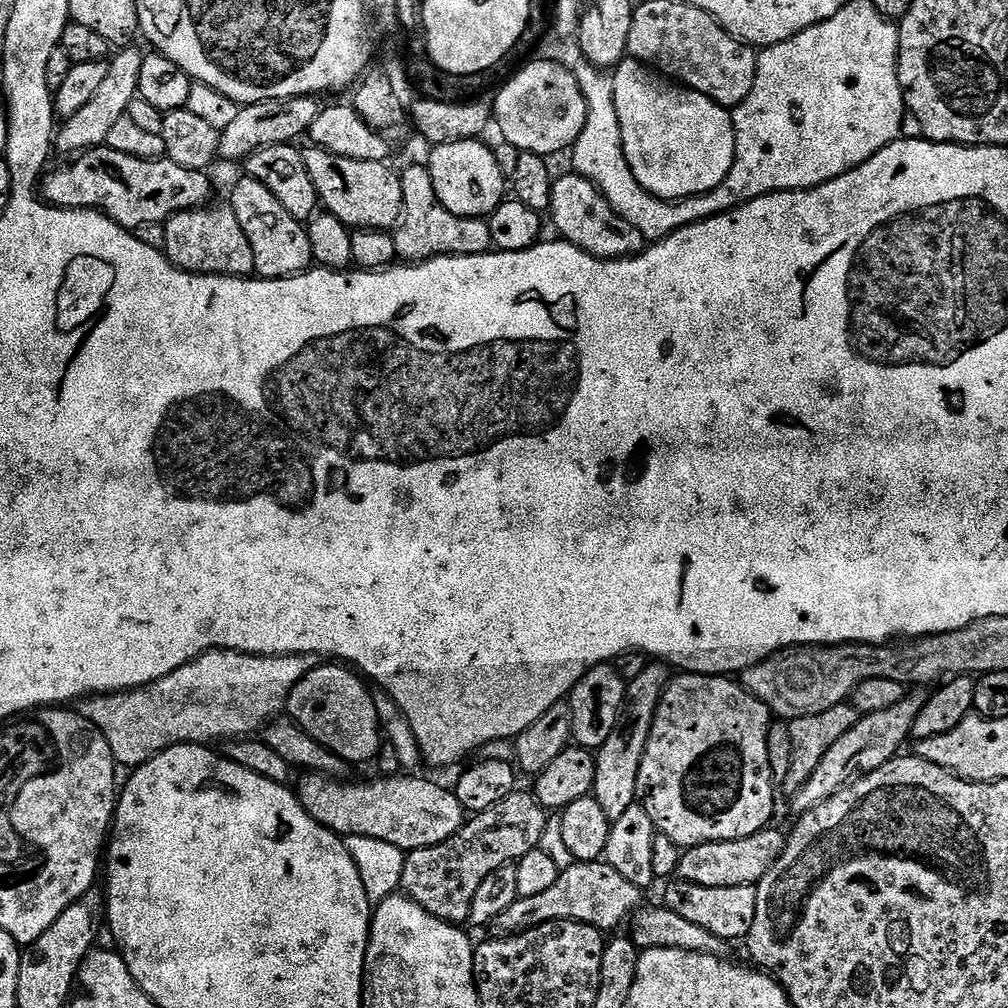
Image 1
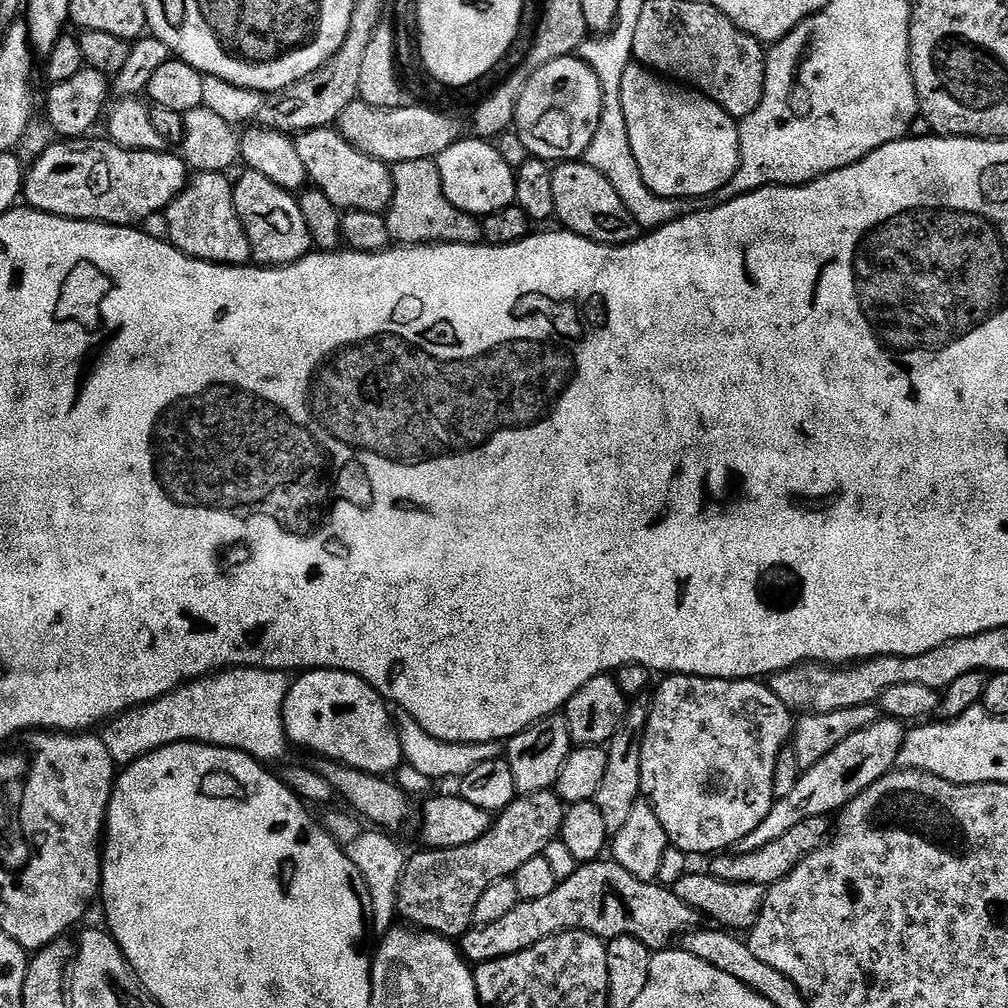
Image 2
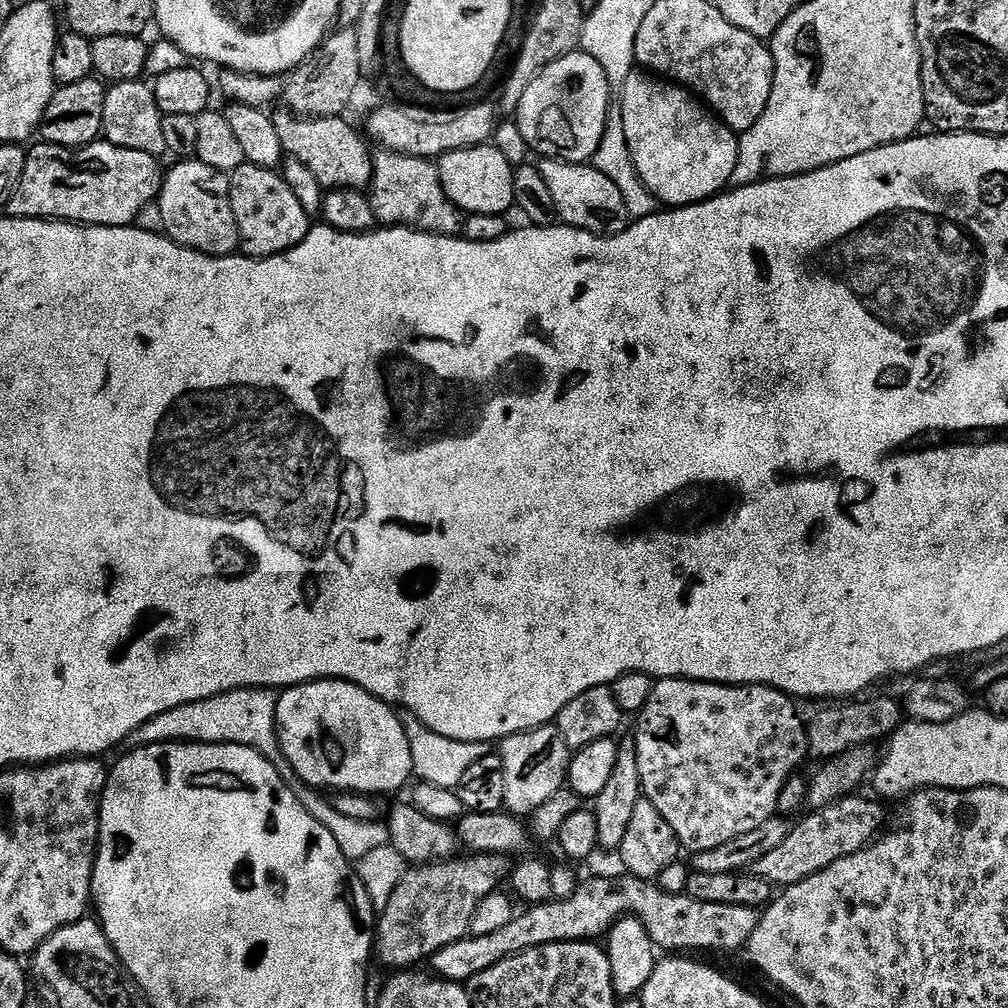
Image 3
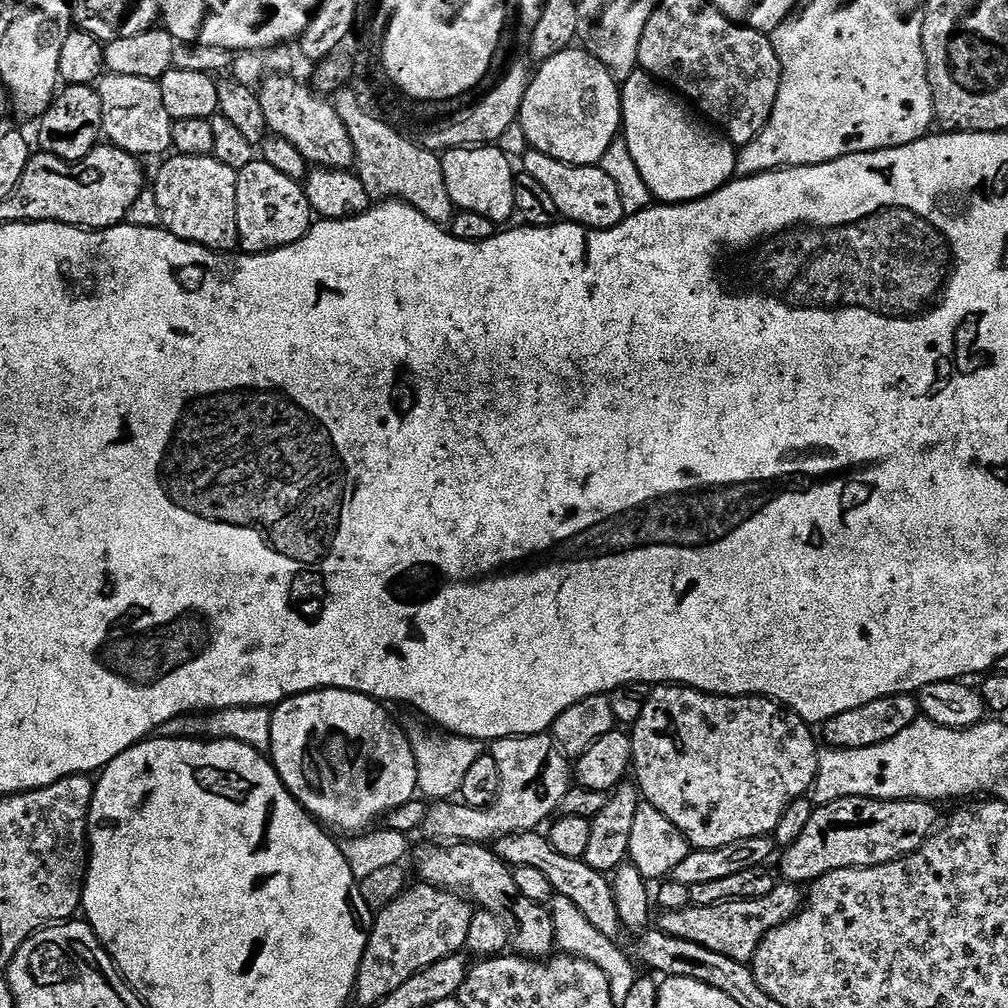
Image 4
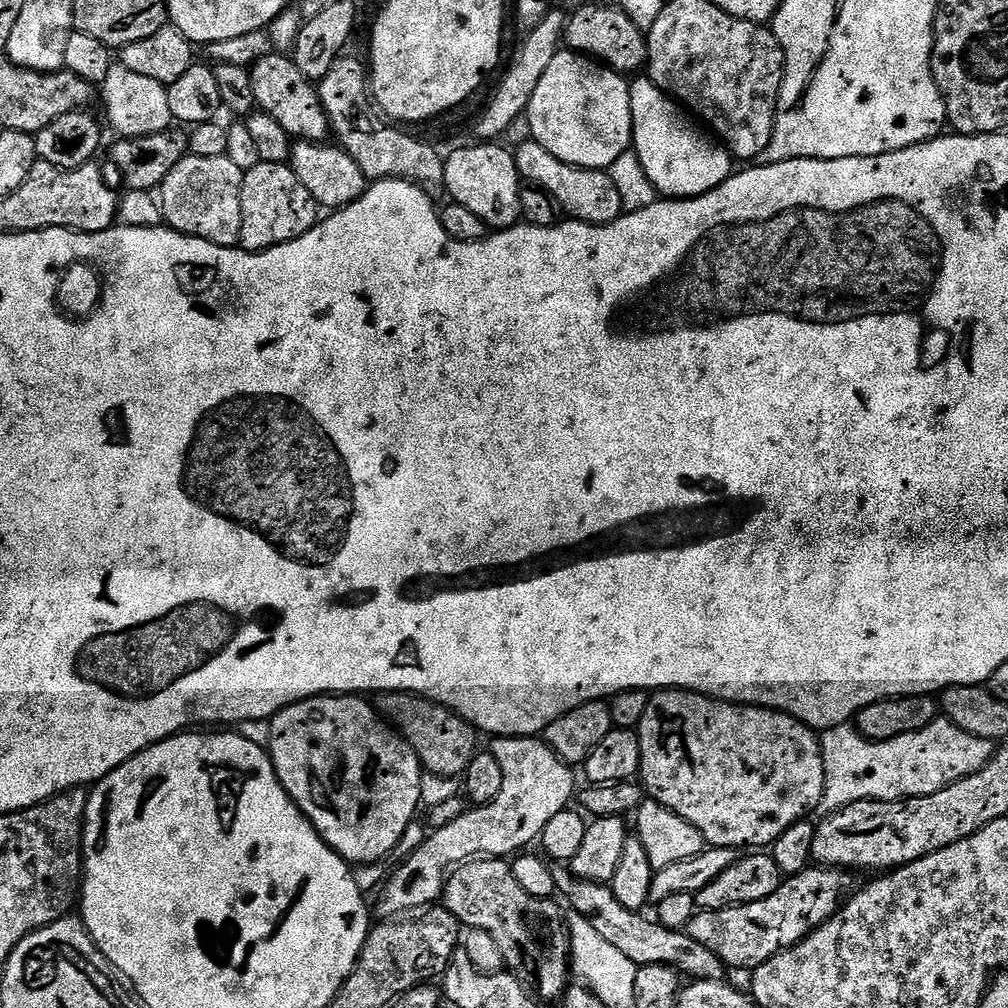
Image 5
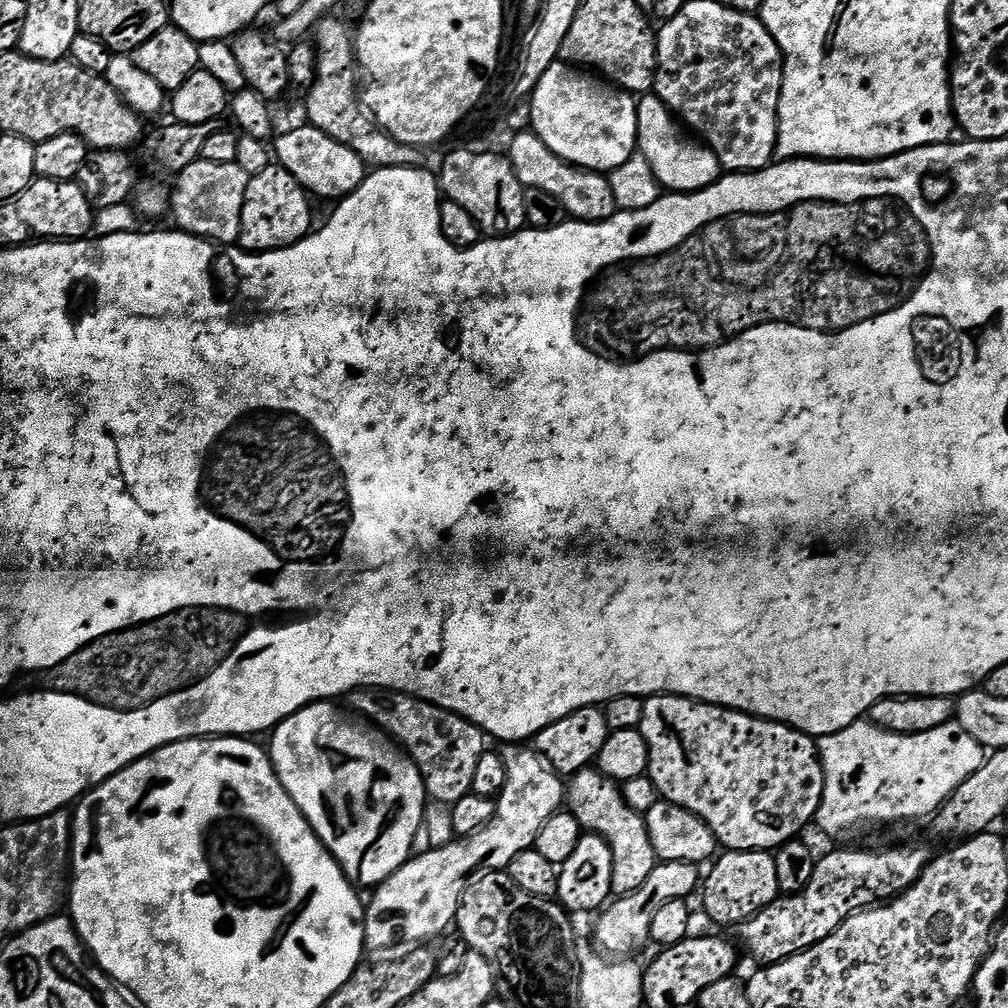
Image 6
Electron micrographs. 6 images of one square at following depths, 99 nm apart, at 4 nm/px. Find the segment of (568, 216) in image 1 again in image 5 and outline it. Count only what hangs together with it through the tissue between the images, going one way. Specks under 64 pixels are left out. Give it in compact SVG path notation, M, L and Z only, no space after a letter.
M529 142L515 149L516 168L520 171L521 181L554 194L561 209L568 212L573 221L582 224L612 224L619 220L624 207L618 189L614 187L611 175L598 168L579 168L562 162L550 154L542 145Z

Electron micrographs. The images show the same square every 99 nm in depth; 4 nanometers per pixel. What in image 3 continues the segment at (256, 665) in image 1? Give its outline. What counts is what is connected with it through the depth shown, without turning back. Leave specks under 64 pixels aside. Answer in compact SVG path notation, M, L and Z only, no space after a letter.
M239 688L238 690L223 692L214 698L206 698L202 702L178 706L166 714L158 714L158 718L146 722L137 732L132 733L130 740L136 746L174 744L177 742L187 742L189 744L237 744L238 746L253 748L254 751L261 754L272 754L278 748L276 738L277 699L277 693L266 688Z

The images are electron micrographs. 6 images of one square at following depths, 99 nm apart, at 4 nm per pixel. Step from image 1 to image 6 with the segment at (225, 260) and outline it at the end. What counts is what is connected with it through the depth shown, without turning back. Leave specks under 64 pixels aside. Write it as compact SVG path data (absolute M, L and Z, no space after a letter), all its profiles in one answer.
M195 160L175 177L176 189L170 192L170 216L176 219L175 227L213 244L235 245L242 230L242 206L246 202L249 179L246 170L235 163Z

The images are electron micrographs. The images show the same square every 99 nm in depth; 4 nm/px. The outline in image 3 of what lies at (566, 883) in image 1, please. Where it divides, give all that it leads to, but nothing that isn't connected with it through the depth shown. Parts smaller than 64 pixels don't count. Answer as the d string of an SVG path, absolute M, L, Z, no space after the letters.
M627 874L600 876L597 880L584 880L573 896L565 900L553 898L547 904L525 907L505 928L495 934L469 934L458 942L450 942L450 946L442 946L442 950L435 952L431 958L431 971L438 974L441 980L464 986L470 978L474 978L474 974L482 974L482 970L490 970L490 966L517 956L519 952L567 940L599 941L623 916L635 916L640 920L657 949L664 951L665 948L668 951L665 953L668 954L736 952L739 948L740 951L747 949L750 934L754 934L760 921L760 912L754 908L698 902L687 894L666 894L654 882Z

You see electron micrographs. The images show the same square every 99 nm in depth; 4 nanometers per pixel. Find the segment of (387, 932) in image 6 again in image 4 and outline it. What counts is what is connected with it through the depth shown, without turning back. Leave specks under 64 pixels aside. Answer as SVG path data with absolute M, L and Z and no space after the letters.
M551 735L508 736L505 740L495 741L491 745L490 754L494 758L494 762L498 762L498 770L502 770L502 786L496 801L489 808L469 808L460 802L433 803L428 809L427 818L424 820L423 835L433 836L436 839L433 841L436 842L487 845L506 834L539 829L540 823L544 819L547 821L559 809L562 798L568 793L570 787L570 760L557 748Z

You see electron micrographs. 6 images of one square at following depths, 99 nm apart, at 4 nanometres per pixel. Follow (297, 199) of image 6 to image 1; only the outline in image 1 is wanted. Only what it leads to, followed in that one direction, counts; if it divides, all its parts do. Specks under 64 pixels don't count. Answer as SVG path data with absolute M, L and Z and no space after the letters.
M243 178L236 184L230 203L250 246L254 250L256 263L255 275L265 280L282 280L285 276L295 276L307 272L313 267L312 251L307 227L301 221L294 219L270 194L262 182L251 178Z

